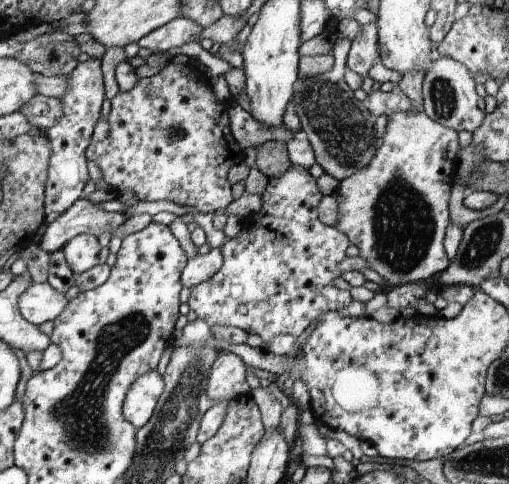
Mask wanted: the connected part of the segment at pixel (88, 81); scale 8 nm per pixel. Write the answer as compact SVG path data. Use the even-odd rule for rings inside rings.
M90 57L84 63L78 63L74 70L67 74L68 90L62 96L62 116L56 124L47 128L43 134L52 143L52 160L49 161L48 188L46 189L46 222L49 225L58 216L62 216L84 192L88 180L86 167L86 149L92 142L92 131L100 117L104 102L104 76L102 75L102 58Z

